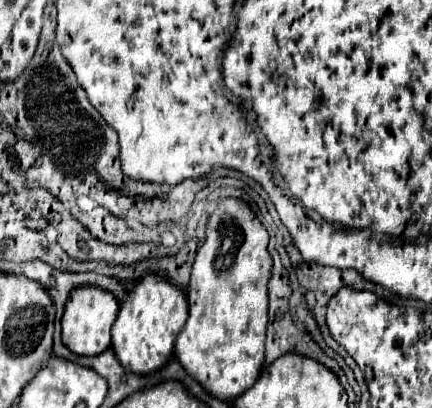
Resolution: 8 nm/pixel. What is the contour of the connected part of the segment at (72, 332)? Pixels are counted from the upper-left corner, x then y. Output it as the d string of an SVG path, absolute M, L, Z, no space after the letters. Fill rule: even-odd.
M79 286L71 290L69 300L65 304L65 312L61 318L61 338L63 344L75 352L85 356L95 356L103 352L111 344L111 326L115 322L115 316L119 312L119 300L111 296L109 290L103 290L99 286Z

